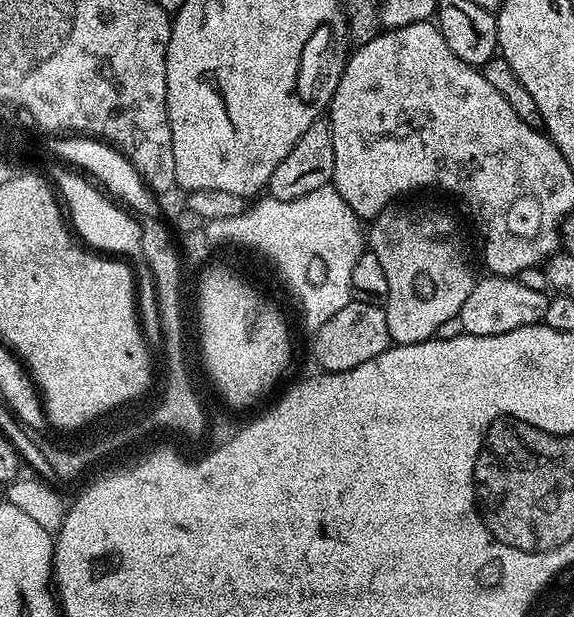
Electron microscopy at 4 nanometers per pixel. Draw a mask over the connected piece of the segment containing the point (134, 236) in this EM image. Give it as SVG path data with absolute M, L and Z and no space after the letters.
M56 165L50 179L65 205L71 230L89 248L100 253L111 253L116 257L128 257L124 255L132 254L135 256L139 252L139 222L135 218L132 220L132 215L123 206L110 200L89 178L71 168Z

